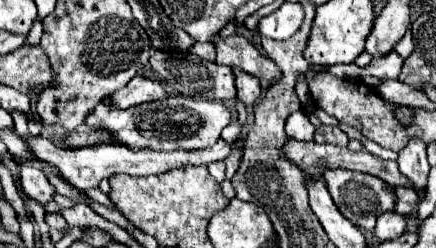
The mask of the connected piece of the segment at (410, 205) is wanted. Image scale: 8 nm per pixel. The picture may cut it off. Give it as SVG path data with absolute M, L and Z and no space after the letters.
M396 188L394 190L396 192L396 196L398 196L398 202L400 202L400 206L404 208L404 216L410 216L410 212L414 210L414 204L418 204L420 202L420 198L418 198L418 194L414 192L414 190L410 190L410 188Z

